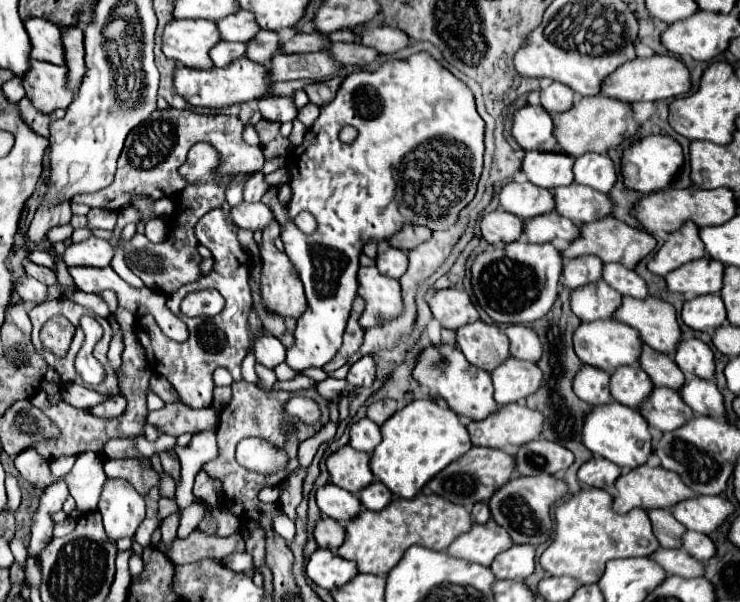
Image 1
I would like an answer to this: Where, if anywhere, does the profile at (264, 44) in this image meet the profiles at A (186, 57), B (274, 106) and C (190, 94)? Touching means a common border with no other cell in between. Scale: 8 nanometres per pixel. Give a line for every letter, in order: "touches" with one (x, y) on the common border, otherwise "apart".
A: apart
B: apart
C: touches (257, 62)

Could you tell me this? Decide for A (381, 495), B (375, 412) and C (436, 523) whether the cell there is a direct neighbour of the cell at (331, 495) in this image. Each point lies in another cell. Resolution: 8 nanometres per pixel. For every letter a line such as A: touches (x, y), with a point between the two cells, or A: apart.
A: touches (359, 502)
B: apart
C: touches (354, 517)

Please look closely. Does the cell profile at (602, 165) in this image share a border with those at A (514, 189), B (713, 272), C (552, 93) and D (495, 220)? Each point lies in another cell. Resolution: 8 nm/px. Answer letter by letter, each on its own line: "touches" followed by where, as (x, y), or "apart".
A: apart
B: apart
C: apart
D: apart

